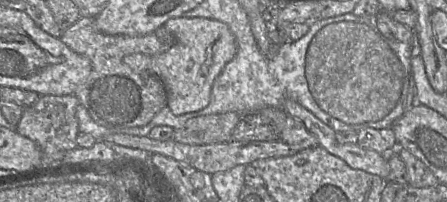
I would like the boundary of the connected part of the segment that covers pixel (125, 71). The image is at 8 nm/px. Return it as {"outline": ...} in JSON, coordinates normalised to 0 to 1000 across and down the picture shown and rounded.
{"outline":[[[179,84],[163,124],[148,144],[134,193],[166,257],[195,282],[206,317],[206,351],[197,391],[179,421],[166,470],[174,505],[199,559],[201,579],[224,624],[246,653],[268,653],[280,634],[322,624],[331,614],[347,569],[374,525],[374,460],[360,391],[342,351],[304,356],[277,312],[280,277],[300,262],[327,272],[353,272],[376,248],[389,213],[389,183],[369,129],[318,178],[244,173],[221,153],[213,124],[213,89]]]}

